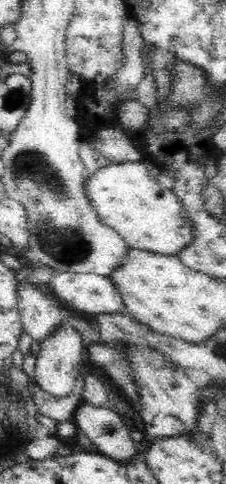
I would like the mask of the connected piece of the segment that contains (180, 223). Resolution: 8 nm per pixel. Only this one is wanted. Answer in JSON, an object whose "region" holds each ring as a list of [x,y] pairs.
{"region":[[[142,161],[111,163],[87,176],[85,193],[100,220],[114,228],[128,246],[178,255],[193,239],[193,222],[173,189],[163,188]]]}

